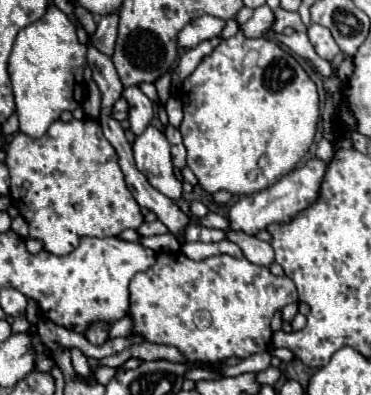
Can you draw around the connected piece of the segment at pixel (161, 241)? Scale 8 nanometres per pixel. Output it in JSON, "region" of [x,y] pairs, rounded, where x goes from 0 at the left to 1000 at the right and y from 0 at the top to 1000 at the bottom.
{"region":[[[464,592],[383,603],[377,618],[404,628],[404,633],[415,633],[415,638],[464,638],[464,643],[474,643],[485,633],[485,618],[480,618],[480,608]]]}

